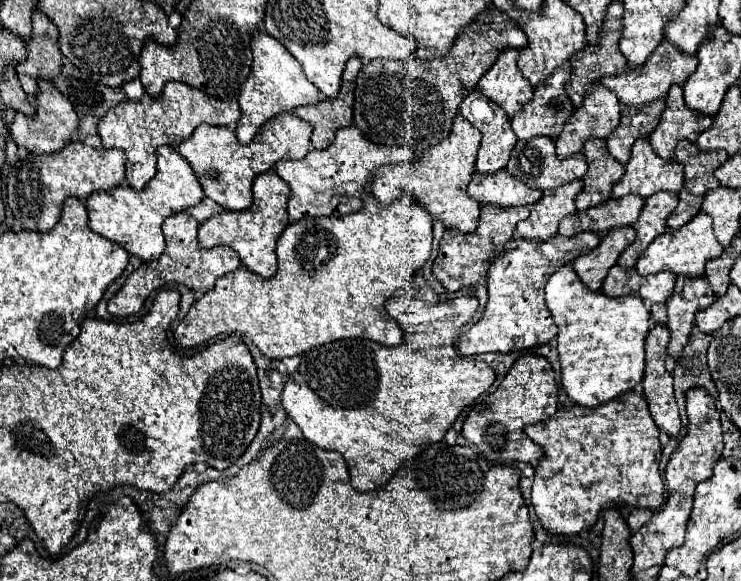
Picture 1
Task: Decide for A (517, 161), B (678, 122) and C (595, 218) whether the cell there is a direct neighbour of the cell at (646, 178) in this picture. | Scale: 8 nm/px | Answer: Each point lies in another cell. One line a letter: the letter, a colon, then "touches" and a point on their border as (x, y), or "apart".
A: apart
B: touches (656, 154)
C: touches (627, 195)

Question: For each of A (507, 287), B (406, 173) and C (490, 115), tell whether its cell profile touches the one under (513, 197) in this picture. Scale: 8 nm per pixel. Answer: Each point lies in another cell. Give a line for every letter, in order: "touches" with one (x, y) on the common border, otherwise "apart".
A: apart
B: touches (468, 194)
C: touches (490, 174)

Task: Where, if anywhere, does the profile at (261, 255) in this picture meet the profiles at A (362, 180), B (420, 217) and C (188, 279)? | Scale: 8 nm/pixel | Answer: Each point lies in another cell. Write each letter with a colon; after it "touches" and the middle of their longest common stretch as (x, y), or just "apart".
A: touches (288, 194)
B: touches (276, 259)
C: touches (217, 246)

